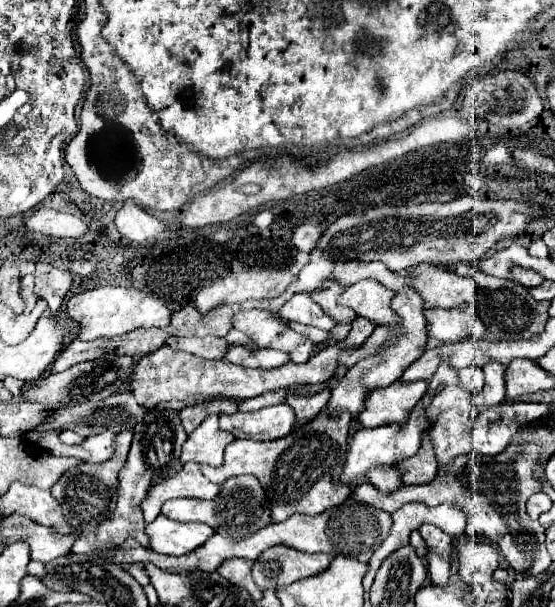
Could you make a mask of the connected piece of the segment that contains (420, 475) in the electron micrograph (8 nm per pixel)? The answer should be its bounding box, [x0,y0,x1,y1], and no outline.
[395,432,437,484]

